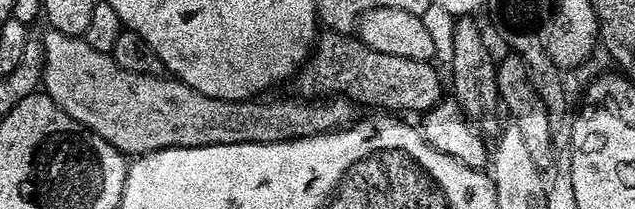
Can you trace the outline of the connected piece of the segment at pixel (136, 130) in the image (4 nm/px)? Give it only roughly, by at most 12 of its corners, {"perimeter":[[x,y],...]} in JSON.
{"perimeter":[[51,28],[44,91],[123,155],[292,141],[342,99],[257,105],[124,71]]}

